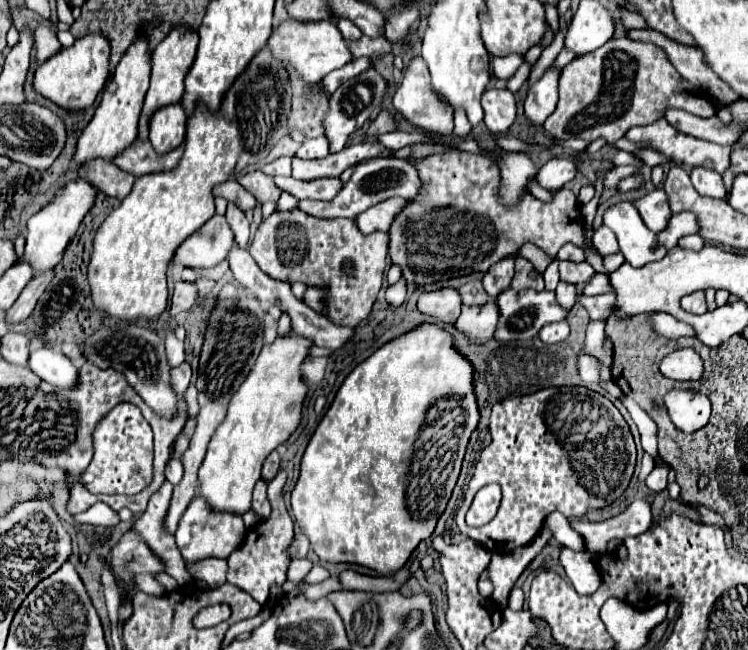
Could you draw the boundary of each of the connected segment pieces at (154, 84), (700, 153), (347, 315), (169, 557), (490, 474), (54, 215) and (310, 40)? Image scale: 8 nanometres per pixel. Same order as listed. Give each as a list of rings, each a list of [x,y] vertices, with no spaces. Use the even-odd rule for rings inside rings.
[[[179,25],[179,29],[171,29],[171,33],[155,47],[153,51],[153,71],[151,71],[151,87],[145,95],[145,105],[143,105],[143,113],[139,119],[139,139],[145,141],[147,139],[147,129],[149,129],[149,117],[153,111],[157,111],[163,105],[171,105],[181,101],[183,93],[185,93],[185,75],[189,73],[193,61],[195,61],[195,53],[197,53],[197,41],[199,35],[197,31],[189,31],[185,25]]]
[[[665,119],[663,121],[655,121],[651,125],[645,125],[645,127],[635,127],[635,129],[629,129],[627,139],[631,141],[641,141],[641,143],[649,143],[651,149],[663,153],[665,157],[669,157],[673,163],[677,165],[691,165],[691,167],[705,167],[705,169],[713,169],[717,173],[723,173],[727,167],[729,167],[729,151],[731,147],[723,147],[723,145],[713,145],[709,141],[701,141],[701,139],[695,139],[695,137],[689,137],[685,133],[679,133],[677,129],[673,129]]]
[[[291,209],[291,211],[275,211],[273,215],[269,215],[267,219],[261,221],[257,233],[253,235],[253,241],[249,245],[249,253],[251,257],[257,261],[259,269],[263,273],[267,273],[271,279],[277,281],[303,281],[305,285],[319,285],[327,289],[327,309],[329,309],[329,319],[335,321],[337,325],[349,325],[355,327],[359,325],[363,319],[369,317],[373,303],[377,299],[377,293],[383,285],[383,273],[387,267],[387,243],[389,243],[389,235],[387,233],[371,233],[371,235],[363,235],[359,233],[359,229],[355,227],[353,219],[317,219],[311,217],[299,209]],[[351,261],[353,271],[345,273],[343,271],[343,263]]]
[[[165,481],[163,487],[151,497],[147,511],[135,521],[135,531],[139,531],[139,535],[147,539],[147,545],[151,545],[153,553],[157,553],[157,557],[161,557],[167,563],[167,573],[175,577],[179,585],[187,585],[193,579],[185,569],[185,561],[175,545],[175,537],[167,533],[163,525],[163,519],[169,509],[171,493],[173,493],[173,485]]]
[[[551,387],[551,389],[541,389],[533,395],[503,399],[495,403],[491,409],[489,433],[491,433],[491,445],[479,453],[479,459],[475,463],[475,473],[465,491],[463,505],[455,513],[455,523],[459,531],[479,541],[489,553],[495,553],[495,551],[507,553],[515,547],[527,545],[537,535],[533,527],[541,527],[545,517],[553,511],[561,511],[567,519],[571,519],[571,517],[585,515],[587,509],[599,509],[613,503],[627,489],[635,469],[635,443],[623,415],[615,409],[615,405],[609,399],[601,397],[595,391],[589,391],[587,387],[559,387],[559,389]],[[601,457],[621,457],[621,469],[613,465],[613,459],[601,459]],[[489,483],[501,485],[501,491],[503,491],[501,507],[487,525],[469,527],[465,523],[465,513],[475,493]]]
[[[75,179],[67,181],[65,187],[61,187],[55,197],[39,211],[35,213],[29,223],[27,223],[27,245],[25,245],[25,255],[19,261],[27,261],[35,275],[45,273],[47,269],[53,269],[61,257],[69,241],[75,237],[79,223],[83,217],[89,213],[89,209],[95,205],[97,197],[97,187],[93,187],[87,179]]]
[[[287,19],[281,23],[277,31],[269,37],[267,47],[279,59],[291,59],[293,67],[303,75],[309,83],[319,83],[327,73],[347,65],[353,59],[351,49],[347,47],[345,39],[341,37],[339,29],[331,21],[315,21],[315,23],[301,23],[295,19]]]

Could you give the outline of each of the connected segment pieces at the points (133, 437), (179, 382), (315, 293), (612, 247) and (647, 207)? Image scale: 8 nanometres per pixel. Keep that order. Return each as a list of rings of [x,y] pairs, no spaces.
[[[131,403],[117,405],[97,425],[93,433],[93,445],[93,461],[87,467],[87,477],[81,477],[91,493],[135,495],[153,481],[153,433],[139,407]]]
[[[181,363],[179,367],[175,367],[171,371],[171,381],[173,381],[173,387],[179,393],[183,393],[187,389],[189,381],[191,381],[191,367],[189,367],[189,363]]]
[[[307,287],[305,295],[303,295],[303,303],[305,303],[305,305],[309,305],[311,309],[319,311],[319,315],[327,315],[327,311],[323,309],[323,289]]]
[[[601,225],[599,229],[593,231],[593,245],[597,247],[597,251],[601,255],[613,255],[619,253],[619,245],[617,245],[617,237],[611,229],[607,229],[605,225]]]
[[[663,189],[651,191],[643,199],[639,199],[635,205],[637,205],[637,211],[641,213],[645,225],[653,233],[661,233],[673,215],[669,209],[669,203],[667,203],[667,193]]]

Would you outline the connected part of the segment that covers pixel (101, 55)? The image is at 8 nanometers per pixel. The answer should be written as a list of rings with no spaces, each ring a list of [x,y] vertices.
[[[95,33],[81,37],[71,47],[63,47],[59,53],[55,53],[55,57],[49,57],[49,61],[45,61],[37,69],[33,87],[35,91],[39,91],[41,95],[45,95],[63,109],[71,109],[71,111],[89,109],[97,93],[105,87],[109,79],[109,59],[111,59],[109,55],[111,49],[107,37]]]

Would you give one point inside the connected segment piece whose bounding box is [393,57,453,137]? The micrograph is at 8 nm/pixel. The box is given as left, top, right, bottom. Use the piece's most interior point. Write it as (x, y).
(416, 100)

